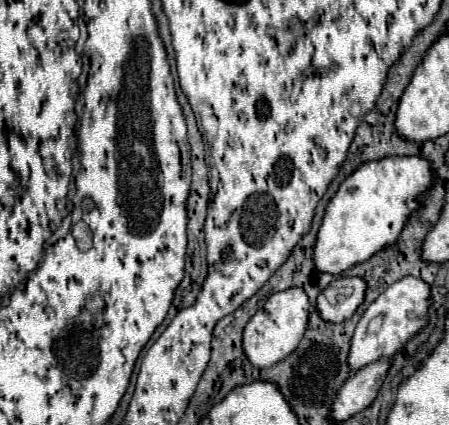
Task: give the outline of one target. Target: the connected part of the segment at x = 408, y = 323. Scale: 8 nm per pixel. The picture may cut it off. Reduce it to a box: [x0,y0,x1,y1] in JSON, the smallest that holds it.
[347,277,429,373]

